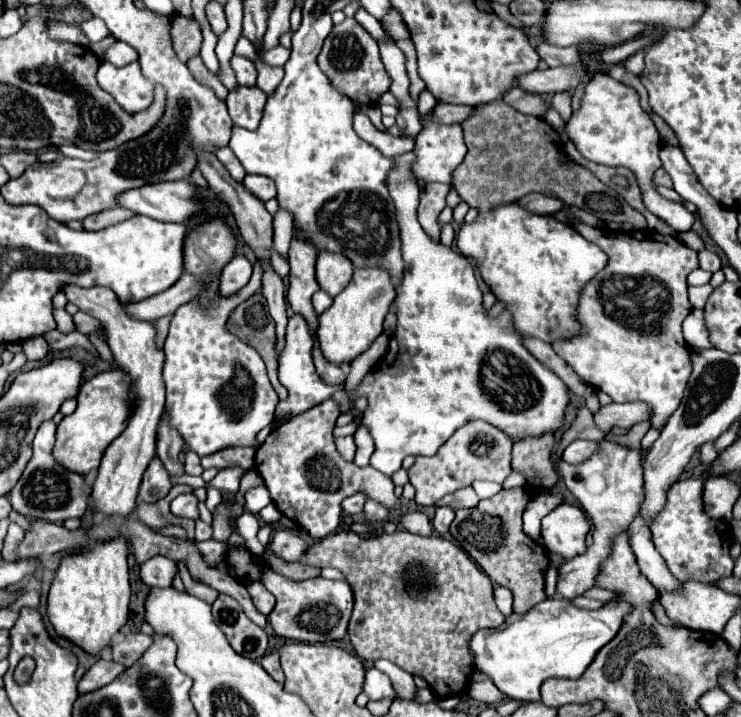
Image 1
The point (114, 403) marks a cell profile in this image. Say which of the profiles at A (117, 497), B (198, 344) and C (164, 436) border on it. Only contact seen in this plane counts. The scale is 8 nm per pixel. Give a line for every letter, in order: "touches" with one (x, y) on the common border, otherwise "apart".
A: touches (129, 412)
B: apart
C: apart

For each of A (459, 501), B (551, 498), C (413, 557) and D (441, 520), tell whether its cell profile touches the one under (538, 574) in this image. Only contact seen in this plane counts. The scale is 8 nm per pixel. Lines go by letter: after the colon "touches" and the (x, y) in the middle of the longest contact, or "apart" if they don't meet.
A: touches (469, 508)
B: touches (522, 522)
C: touches (477, 564)
D: touches (452, 520)

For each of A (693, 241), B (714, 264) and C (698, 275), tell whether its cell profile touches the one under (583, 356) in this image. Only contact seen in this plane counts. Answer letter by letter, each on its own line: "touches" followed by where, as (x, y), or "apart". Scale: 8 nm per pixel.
A: touches (685, 244)
B: touches (698, 259)
C: touches (688, 274)

